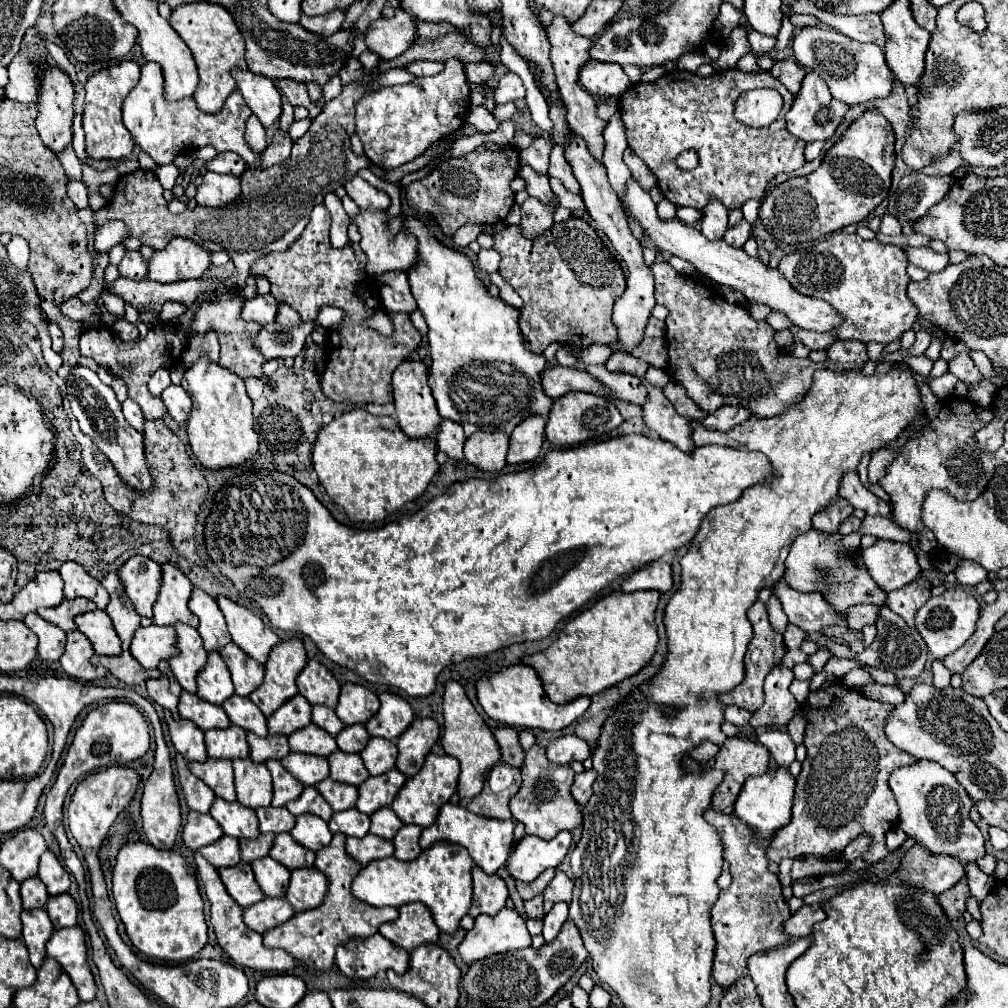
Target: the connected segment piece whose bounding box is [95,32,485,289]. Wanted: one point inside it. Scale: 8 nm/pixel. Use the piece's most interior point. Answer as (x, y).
(275, 203)

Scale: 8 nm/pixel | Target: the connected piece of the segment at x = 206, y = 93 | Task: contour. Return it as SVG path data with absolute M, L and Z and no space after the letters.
M191 2L181 4L171 12L169 18L173 30L183 38L183 42L191 48L193 58L197 62L199 70L199 86L193 94L193 100L197 102L199 110L207 114L217 114L225 102L225 98L235 90L235 80L231 76L233 68L245 68L245 40L233 20L233 16L227 12L227 8L209 4L209 2Z

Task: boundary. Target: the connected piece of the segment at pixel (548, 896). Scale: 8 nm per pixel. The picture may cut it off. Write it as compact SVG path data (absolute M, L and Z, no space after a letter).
M557 870L553 880L547 884L547 888L543 892L547 912L553 908L555 902L569 902L571 900L571 890L573 890L573 880L565 872Z

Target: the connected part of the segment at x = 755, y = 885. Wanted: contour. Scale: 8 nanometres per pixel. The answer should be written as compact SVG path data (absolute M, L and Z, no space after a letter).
M707 810L705 820L713 824L721 836L723 856L731 866L731 878L735 884L735 888L723 890L711 908L711 928L715 934L713 978L721 988L729 988L739 976L747 976L747 960L751 954L787 944L789 936L783 932L783 922L791 912L781 894L779 878L767 870L769 842L759 840L751 828L735 816Z

